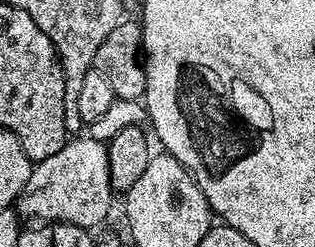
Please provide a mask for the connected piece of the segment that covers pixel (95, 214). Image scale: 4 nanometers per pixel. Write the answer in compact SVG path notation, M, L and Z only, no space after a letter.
M88 135L72 136L57 155L34 162L29 179L19 193L17 210L23 217L58 219L91 231L94 225L101 224L110 215L111 197L113 190L106 144Z

